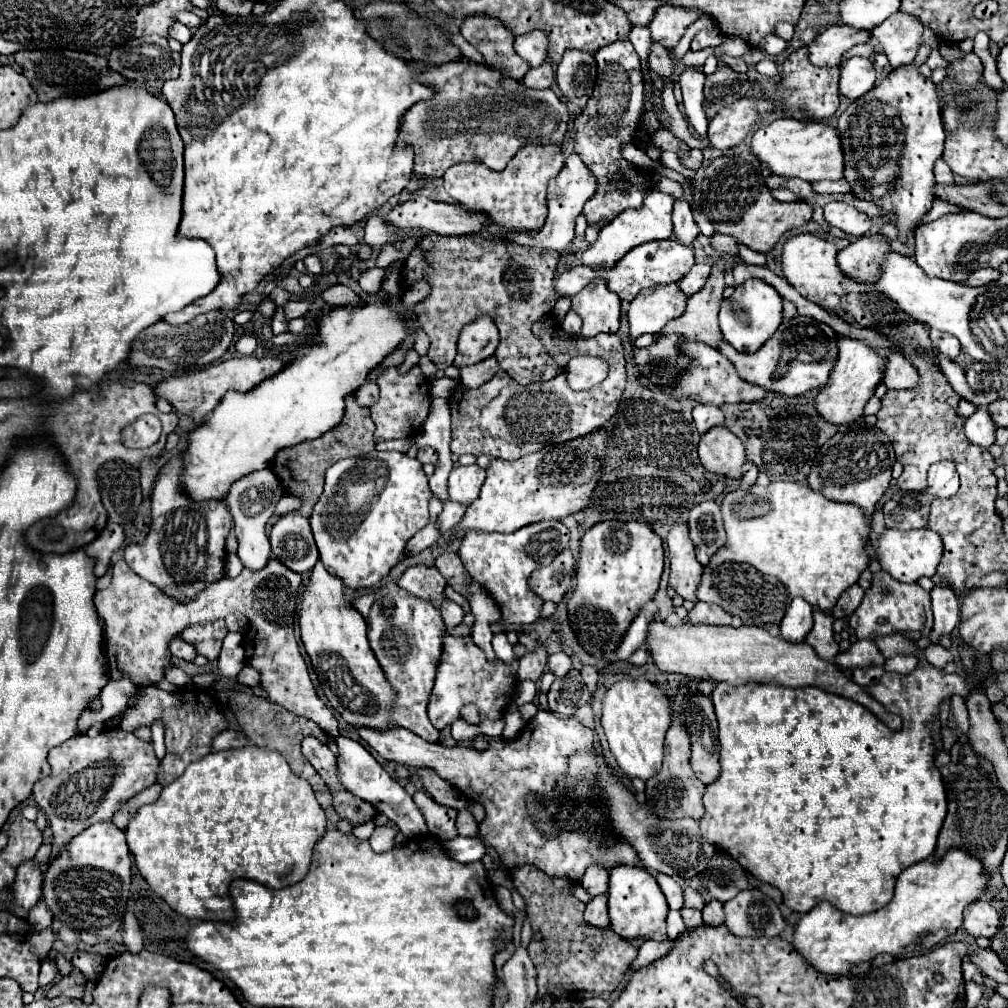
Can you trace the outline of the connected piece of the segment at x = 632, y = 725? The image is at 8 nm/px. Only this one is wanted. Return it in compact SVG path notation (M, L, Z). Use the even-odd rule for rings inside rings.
M623 679L613 683L603 697L601 725L609 741L609 749L617 759L617 767L629 779L651 779L661 769L663 741L671 725L669 699L647 679Z

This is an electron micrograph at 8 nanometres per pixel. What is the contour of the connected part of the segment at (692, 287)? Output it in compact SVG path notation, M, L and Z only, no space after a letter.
M695 263L693 269L685 277L681 277L681 281L677 281L677 285L681 287L683 293L687 293L687 297L691 297L693 293L697 293L705 285L705 281L709 277L709 271L711 271L709 265Z

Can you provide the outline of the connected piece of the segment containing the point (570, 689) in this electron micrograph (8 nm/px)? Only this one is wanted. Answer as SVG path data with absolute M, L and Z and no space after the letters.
M571 669L567 677L559 677L553 681L549 689L549 711L557 715L573 715L577 707L587 705L591 693L587 691L585 683L577 669Z

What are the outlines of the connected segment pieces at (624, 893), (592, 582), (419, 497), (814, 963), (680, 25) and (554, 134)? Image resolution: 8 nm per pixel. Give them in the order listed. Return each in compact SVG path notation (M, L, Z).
M619 865L617 869L611 869L611 879L609 879L609 919L611 919L611 929L629 939L629 941L659 941L667 943L669 935L665 929L665 917L667 917L667 901L665 895L661 893L657 881L653 875L649 875L643 867L629 867L629 865Z
M603 521L581 537L581 551L575 567L575 591L567 603L571 629L579 645L593 657L613 661L639 609L649 603L663 573L663 545L659 535L637 521Z
M371 451L363 457L349 457L333 463L327 469L325 489L319 497L309 521L315 535L315 543L319 547L319 557L327 571L341 577L343 583L351 589L373 587L377 585L401 559L405 543L429 523L427 501L431 497L431 489L427 477L417 459L407 457L399 451Z
M951 849L941 861L921 861L905 869L897 877L893 899L879 911L867 915L847 915L833 905L821 901L805 913L793 929L793 949L819 973L833 977L849 977L851 967L871 961L879 953L889 953L895 959L931 949L963 925L965 905L977 901L987 885L981 861Z
M661 5L649 23L653 43L661 43L665 49L675 47L681 35L685 33L685 29L699 17L701 17L699 11Z
M451 61L433 67L421 77L433 85L437 95L431 101L419 101L401 121L399 143L411 143L415 149L415 173L425 177L443 177L445 169L459 161L477 161L493 171L503 171L507 161L527 145L563 145L569 109L551 91L535 91L519 81L501 79L493 69Z

